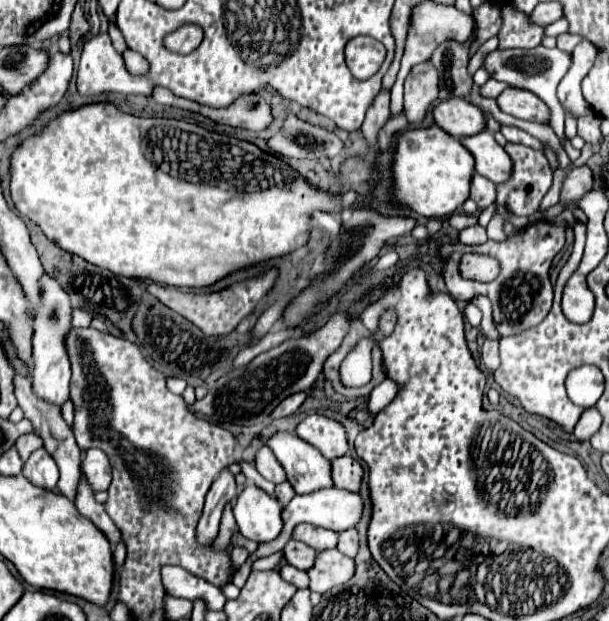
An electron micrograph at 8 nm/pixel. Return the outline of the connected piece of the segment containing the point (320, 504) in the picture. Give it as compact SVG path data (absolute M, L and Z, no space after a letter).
M331 487L331 489L323 489L323 491L317 491L317 493L311 493L311 495L295 495L293 501L283 509L283 531L281 535L273 541L273 543L261 543L259 549L247 559L247 563L243 563L235 575L233 575L233 583L241 589L251 573L251 563L259 557L267 557L269 553L275 553L279 549L283 549L283 545L287 541L293 539L293 529L299 525L299 523L311 523L311 525L317 525L317 527L325 527L325 529L331 529L331 531L345 531L345 529L351 529L355 527L363 517L363 499L359 493L351 493L351 491L345 491L345 489L337 489L337 487Z

